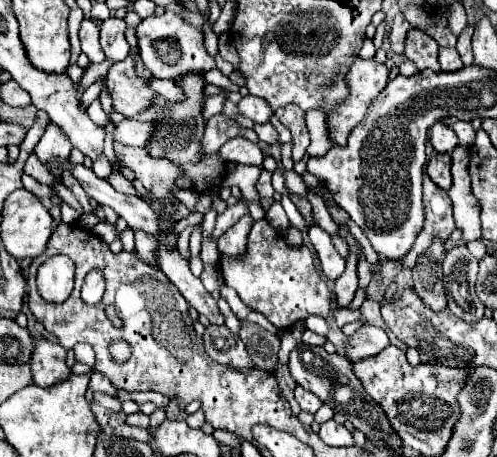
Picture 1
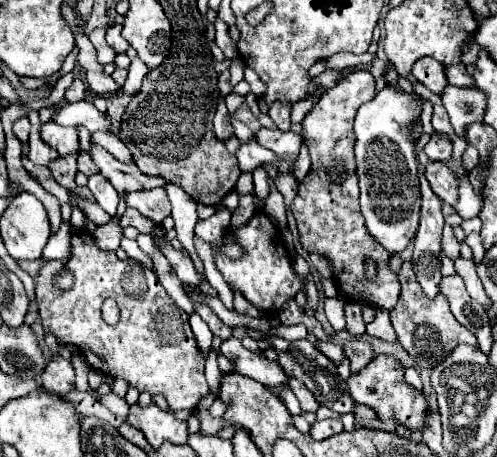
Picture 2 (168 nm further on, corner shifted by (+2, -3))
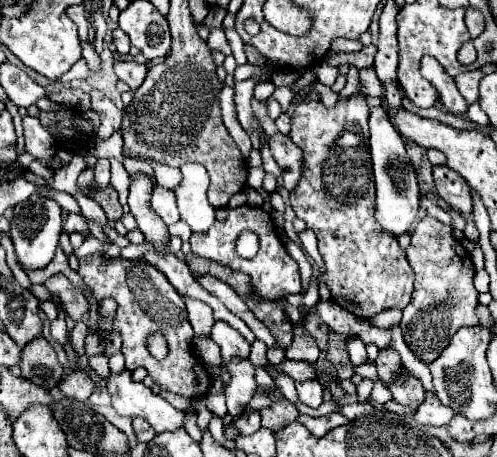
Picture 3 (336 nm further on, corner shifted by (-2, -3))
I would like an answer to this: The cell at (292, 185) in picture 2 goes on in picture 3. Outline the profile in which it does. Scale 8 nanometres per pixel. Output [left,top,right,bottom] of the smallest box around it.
[269,134,303,192]

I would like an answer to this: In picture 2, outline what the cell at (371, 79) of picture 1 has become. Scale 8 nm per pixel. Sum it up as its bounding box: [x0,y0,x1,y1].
[291,70,401,310]

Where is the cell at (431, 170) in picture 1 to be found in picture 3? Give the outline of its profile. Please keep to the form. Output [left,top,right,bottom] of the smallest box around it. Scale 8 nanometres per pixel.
[433,166,473,214]

